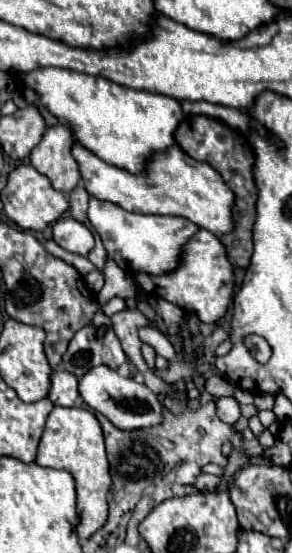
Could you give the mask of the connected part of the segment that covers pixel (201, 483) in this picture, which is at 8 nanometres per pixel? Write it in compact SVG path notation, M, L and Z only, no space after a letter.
M199 474L197 476L197 482L195 482L195 488L199 490L199 492L213 492L213 490L217 490L217 486L219 486L219 476L213 476L213 474Z

